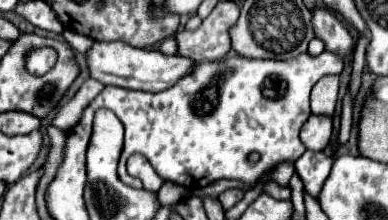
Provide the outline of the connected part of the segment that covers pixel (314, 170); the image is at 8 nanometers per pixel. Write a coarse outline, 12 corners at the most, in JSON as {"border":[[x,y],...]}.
{"border":[[306,151],[296,161],[304,189],[318,197],[332,157]]}

